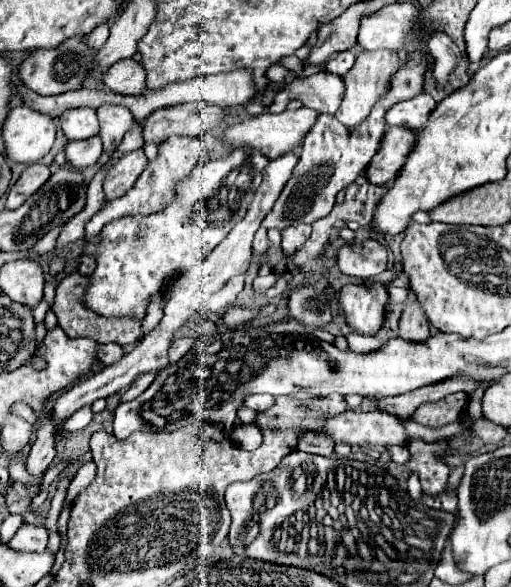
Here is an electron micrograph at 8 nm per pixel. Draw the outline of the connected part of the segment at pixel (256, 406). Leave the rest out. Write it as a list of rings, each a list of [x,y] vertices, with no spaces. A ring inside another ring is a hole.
[[[252,394],[244,400],[244,406],[246,408],[252,408],[256,412],[262,412],[262,410],[268,410],[270,406],[274,404],[274,396],[272,394]]]

